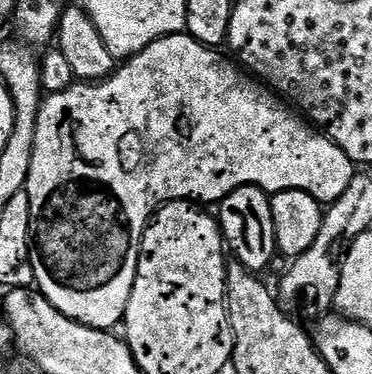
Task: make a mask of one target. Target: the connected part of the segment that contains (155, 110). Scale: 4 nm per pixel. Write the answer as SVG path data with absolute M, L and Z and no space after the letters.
M172 33L170 37L159 39L155 43L151 43L143 51L139 51L134 57L128 58L124 63L118 64L114 68L113 76L106 81L98 81L96 83L75 83L69 89L64 89L58 93L50 93L42 100L41 106L37 108L37 130L35 131L35 151L31 159L31 171L29 178L24 187L24 192L29 196L31 203L31 243L33 246L29 248L31 251L31 267L33 268L33 279L36 288L45 296L46 299L54 305L64 317L70 317L72 321L78 321L81 325L90 325L92 329L104 329L113 331L124 322L125 312L127 311L127 303L131 299L131 287L135 287L135 275L137 274L137 264L139 263L139 251L141 250L141 240L145 234L145 228L149 226L150 220L154 213L161 208L162 205L170 201L187 201L190 203L202 203L201 201L213 201L219 203L227 195L231 195L231 191L235 191L244 185L254 185L259 187L267 194L282 193L283 191L295 191L301 189L305 193L309 193L312 197L322 203L332 203L338 201L343 195L343 191L347 191L347 187L351 187L351 179L355 176L355 166L351 159L347 159L347 155L343 155L343 151L339 151L339 147L335 147L335 143L331 143L331 139L326 137L324 133L316 128L310 127L288 104L283 103L282 98L276 93L270 91L260 81L254 79L248 72L242 71L228 56L220 57L216 48L208 45L201 45L190 37L188 33Z

